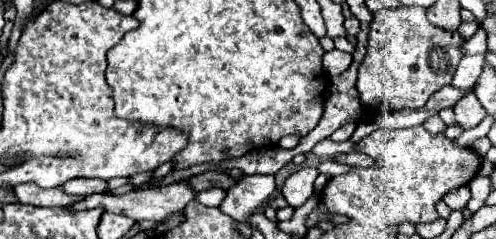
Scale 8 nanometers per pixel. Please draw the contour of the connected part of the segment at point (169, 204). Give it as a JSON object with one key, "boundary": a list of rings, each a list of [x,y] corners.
{"boundary":[[[177,182],[177,184],[169,184],[169,186],[157,186],[157,188],[147,188],[147,190],[137,190],[137,192],[129,192],[129,194],[121,194],[121,196],[115,196],[115,194],[95,194],[95,196],[85,196],[83,200],[71,204],[71,206],[65,206],[69,212],[75,212],[75,210],[87,210],[87,208],[103,208],[105,212],[111,212],[111,214],[123,214],[123,216],[129,216],[133,220],[153,220],[153,222],[161,222],[163,218],[167,218],[171,212],[177,212],[177,210],[183,210],[187,206],[187,202],[191,202],[195,198],[195,192],[185,184],[185,182]]]}

